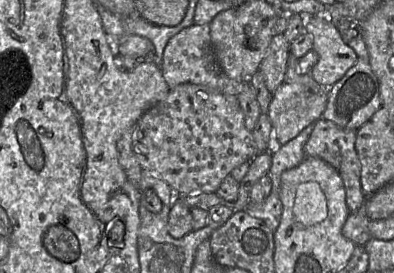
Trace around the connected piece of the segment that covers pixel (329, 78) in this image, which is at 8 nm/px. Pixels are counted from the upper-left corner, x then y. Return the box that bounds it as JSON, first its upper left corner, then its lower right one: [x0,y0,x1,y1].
[305,17,358,88]

